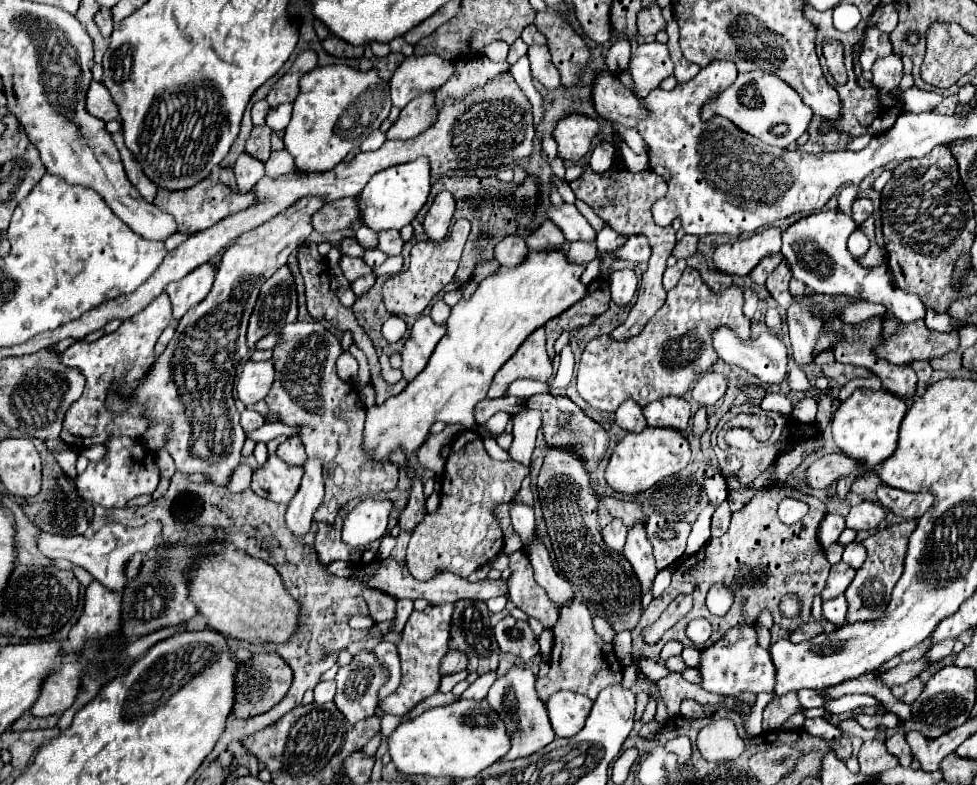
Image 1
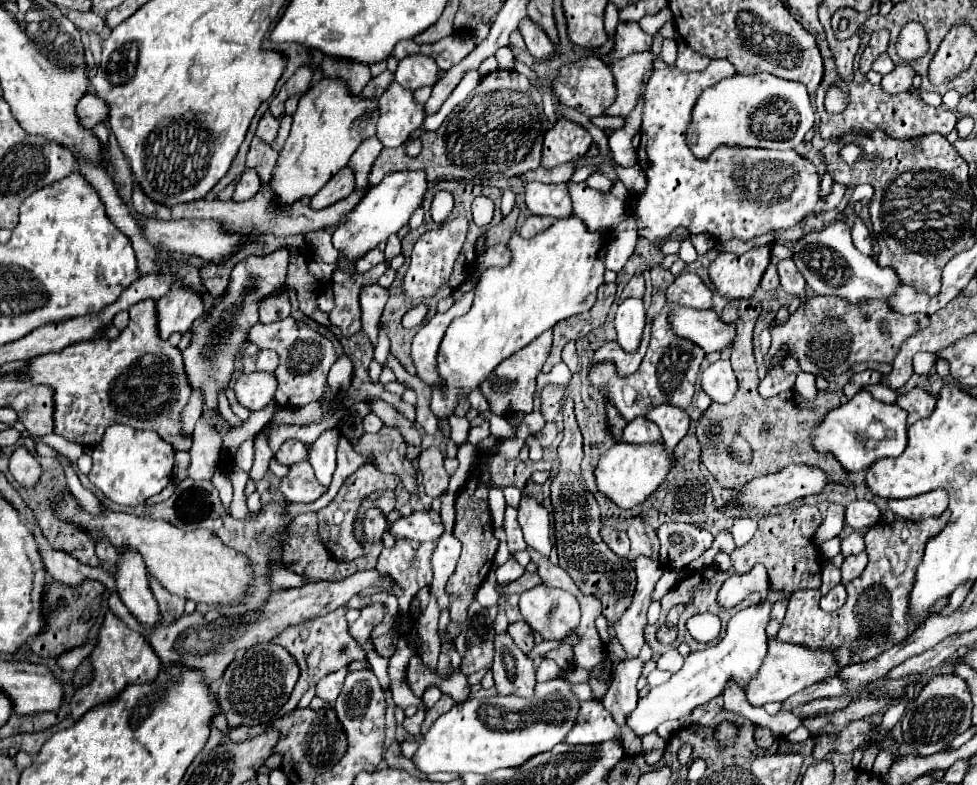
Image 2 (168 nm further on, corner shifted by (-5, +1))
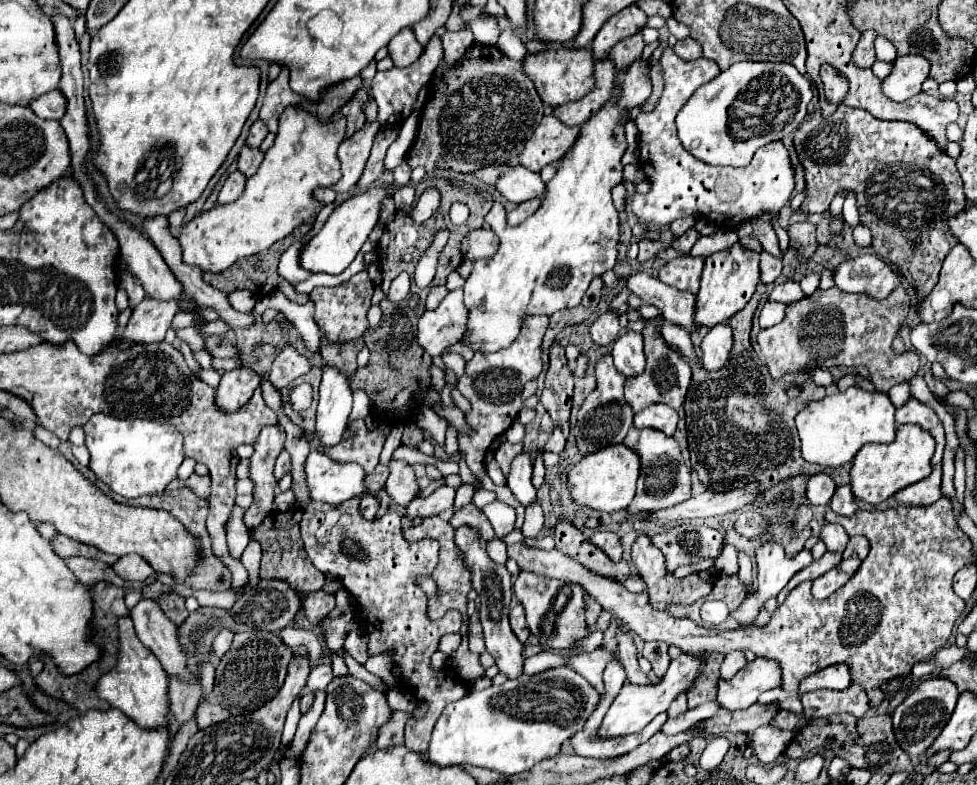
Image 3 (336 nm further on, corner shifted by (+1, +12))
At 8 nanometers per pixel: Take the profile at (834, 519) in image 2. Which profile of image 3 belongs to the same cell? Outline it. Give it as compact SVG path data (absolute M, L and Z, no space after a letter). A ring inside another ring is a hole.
M828 475L810 477L808 487L806 487L806 495L812 505L828 505L834 491L836 491L836 485Z

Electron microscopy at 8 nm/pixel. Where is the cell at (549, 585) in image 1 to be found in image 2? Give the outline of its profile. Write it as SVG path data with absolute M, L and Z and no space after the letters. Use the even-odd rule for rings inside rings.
M522 492L522 502L518 506L518 522L522 526L526 544L548 556L552 548L548 510L526 492Z

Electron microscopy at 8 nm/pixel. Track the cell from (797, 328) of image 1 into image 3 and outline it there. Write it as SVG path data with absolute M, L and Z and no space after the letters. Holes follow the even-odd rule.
M748 221L748 223L742 223L740 227L736 227L736 231L738 231L738 237L746 237L746 235L756 237L762 243L764 251L768 251L770 255L782 259L782 251L778 247L778 237L776 237L774 229L768 223L752 223L752 221Z

